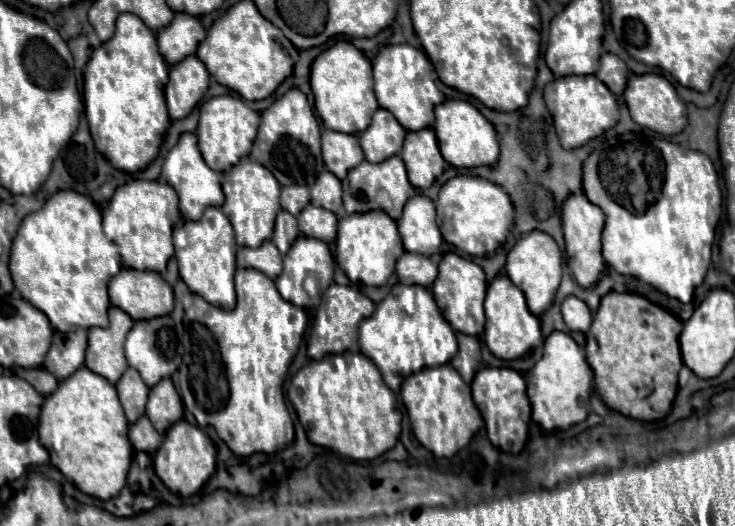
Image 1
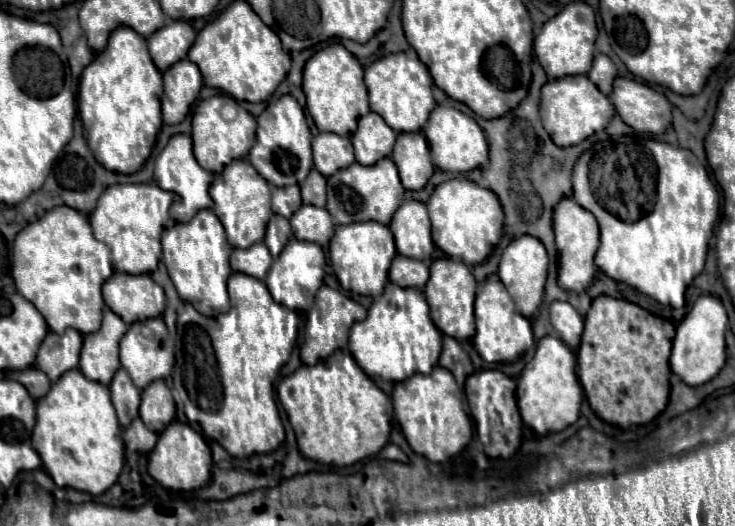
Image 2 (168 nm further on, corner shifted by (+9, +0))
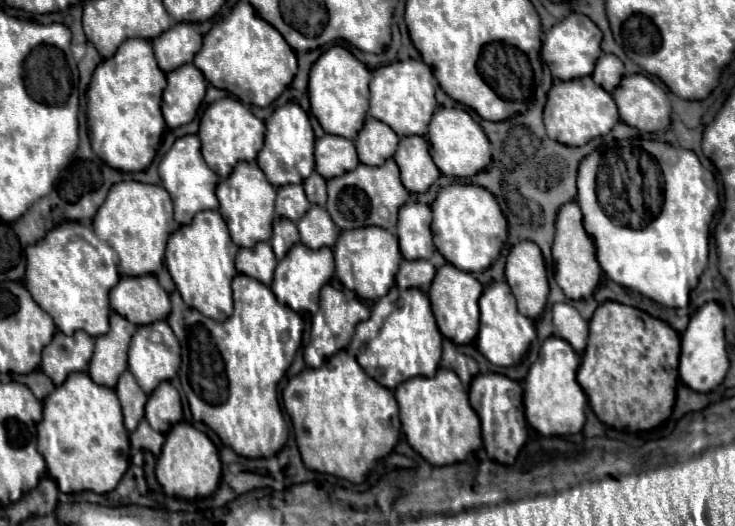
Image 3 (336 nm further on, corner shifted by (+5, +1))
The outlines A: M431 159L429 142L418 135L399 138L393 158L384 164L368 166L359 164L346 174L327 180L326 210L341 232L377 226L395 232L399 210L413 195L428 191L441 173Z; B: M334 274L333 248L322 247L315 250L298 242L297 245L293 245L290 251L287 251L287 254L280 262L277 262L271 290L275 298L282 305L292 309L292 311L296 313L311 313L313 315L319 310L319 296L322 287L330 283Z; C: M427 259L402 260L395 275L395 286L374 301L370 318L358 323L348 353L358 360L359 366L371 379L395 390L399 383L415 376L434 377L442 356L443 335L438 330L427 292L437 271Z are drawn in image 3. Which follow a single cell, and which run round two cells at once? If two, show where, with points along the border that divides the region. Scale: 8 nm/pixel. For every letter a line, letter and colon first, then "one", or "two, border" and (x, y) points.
A: two, border (393, 157), (393, 161), (398, 167), (401, 184), (412, 196)
B: one
C: two, border (395, 286), (397, 285), (403, 289), (420, 289), (426, 292)

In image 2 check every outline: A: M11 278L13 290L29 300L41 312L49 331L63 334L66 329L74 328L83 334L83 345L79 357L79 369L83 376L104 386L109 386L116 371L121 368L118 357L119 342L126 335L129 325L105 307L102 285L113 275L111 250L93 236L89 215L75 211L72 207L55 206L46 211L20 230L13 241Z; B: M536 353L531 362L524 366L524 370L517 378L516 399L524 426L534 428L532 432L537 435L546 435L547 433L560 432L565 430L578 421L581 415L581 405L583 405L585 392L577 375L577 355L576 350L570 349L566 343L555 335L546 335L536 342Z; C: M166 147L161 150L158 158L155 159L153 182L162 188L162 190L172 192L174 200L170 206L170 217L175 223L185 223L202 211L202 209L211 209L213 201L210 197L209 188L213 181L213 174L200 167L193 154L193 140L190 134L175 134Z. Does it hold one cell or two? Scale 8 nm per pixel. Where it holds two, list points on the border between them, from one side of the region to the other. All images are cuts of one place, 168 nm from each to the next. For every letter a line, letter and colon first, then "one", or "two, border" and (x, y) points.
A: two, border (104, 306), (102, 308), (100, 326), (95, 331), (83, 335)
B: one
C: one

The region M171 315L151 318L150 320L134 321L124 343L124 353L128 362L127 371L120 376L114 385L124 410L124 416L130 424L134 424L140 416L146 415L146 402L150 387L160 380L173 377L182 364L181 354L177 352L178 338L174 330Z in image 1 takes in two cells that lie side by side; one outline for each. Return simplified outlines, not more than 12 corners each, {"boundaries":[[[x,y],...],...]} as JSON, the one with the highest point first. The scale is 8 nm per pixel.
{"boundaries":[[[171,315],[134,321],[128,367],[148,387],[182,364]],[[127,367],[114,385],[124,416],[146,415],[150,387]]]}

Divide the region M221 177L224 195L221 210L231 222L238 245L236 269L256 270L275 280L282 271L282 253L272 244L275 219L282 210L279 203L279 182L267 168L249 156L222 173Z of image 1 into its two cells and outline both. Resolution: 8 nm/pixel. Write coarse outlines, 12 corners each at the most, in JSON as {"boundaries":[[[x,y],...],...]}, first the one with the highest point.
{"boundaries":[[[245,157],[221,174],[238,247],[272,240],[279,182]],[[272,240],[238,247],[236,269],[256,270],[275,280],[282,253]]]}

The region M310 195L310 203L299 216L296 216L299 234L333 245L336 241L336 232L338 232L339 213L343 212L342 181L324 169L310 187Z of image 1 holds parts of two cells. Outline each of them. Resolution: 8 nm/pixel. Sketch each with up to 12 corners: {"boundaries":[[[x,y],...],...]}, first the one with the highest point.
{"boundaries":[[[324,169],[310,187],[310,204],[343,212],[342,181]],[[309,203],[299,234],[333,245],[339,214]]]}

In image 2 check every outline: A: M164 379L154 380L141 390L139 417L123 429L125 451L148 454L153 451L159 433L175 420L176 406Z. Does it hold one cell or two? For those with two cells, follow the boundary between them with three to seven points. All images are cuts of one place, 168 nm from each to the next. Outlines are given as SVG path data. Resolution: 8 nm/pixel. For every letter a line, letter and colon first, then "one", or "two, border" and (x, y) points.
A: two, border (140, 417), (147, 427), (158, 433)

